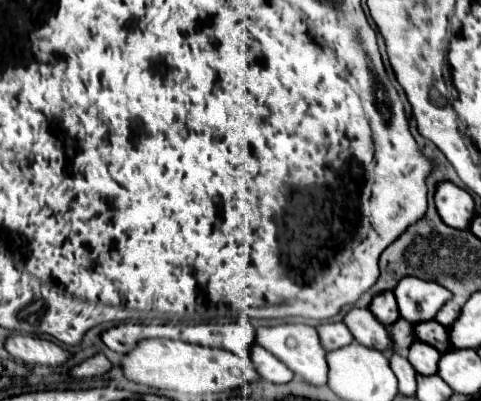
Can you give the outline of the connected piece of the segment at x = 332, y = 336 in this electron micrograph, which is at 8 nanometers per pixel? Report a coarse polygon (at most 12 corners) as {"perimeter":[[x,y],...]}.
{"perimeter":[[342,322],[316,326],[326,352],[354,340]]}

